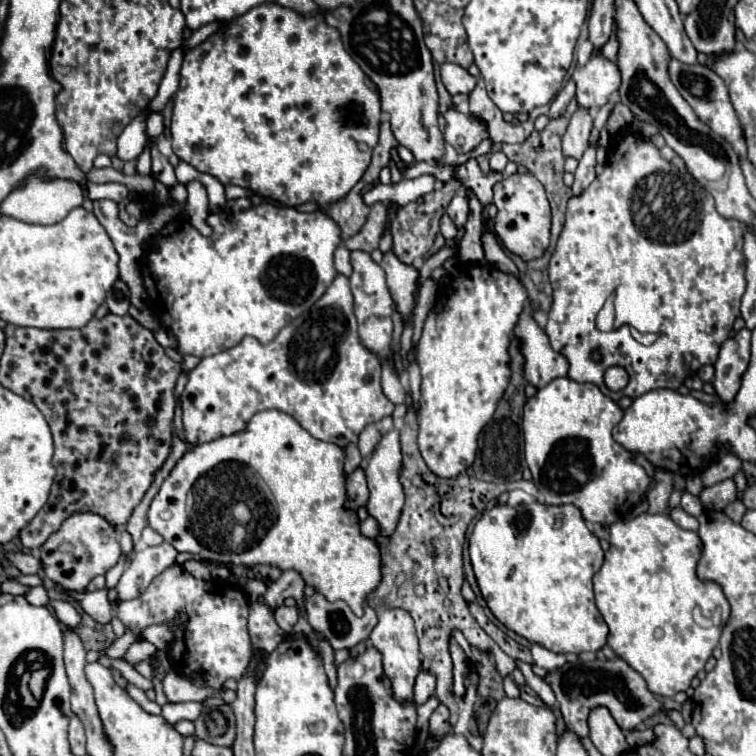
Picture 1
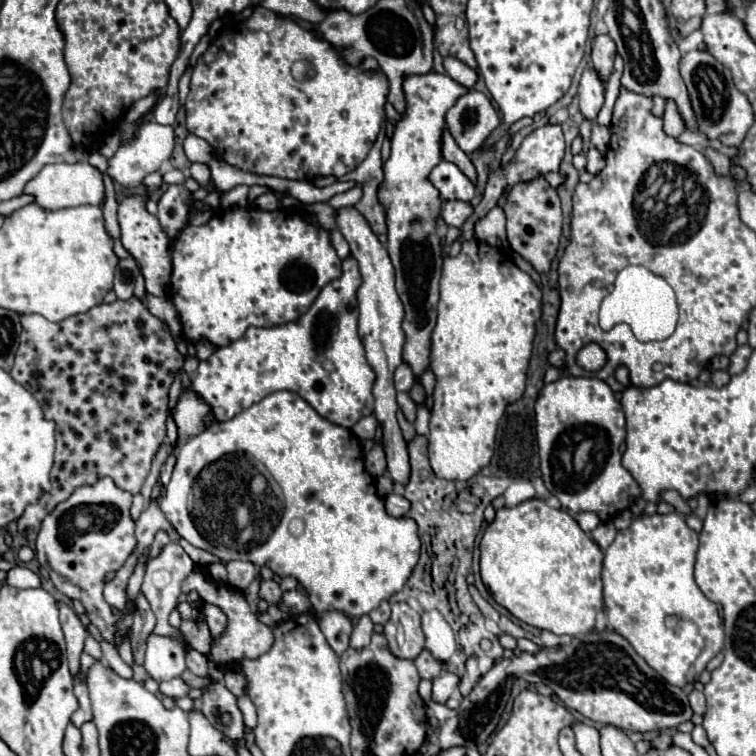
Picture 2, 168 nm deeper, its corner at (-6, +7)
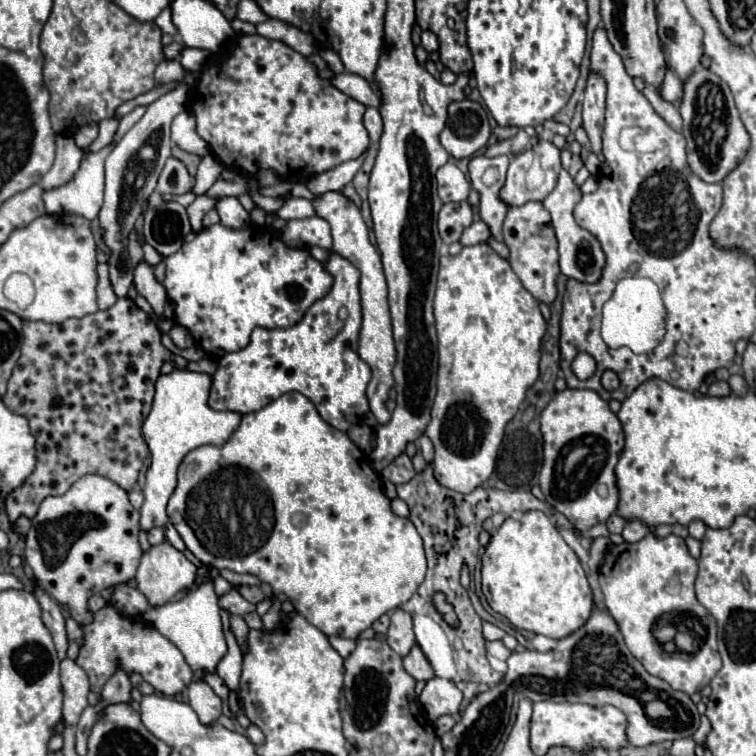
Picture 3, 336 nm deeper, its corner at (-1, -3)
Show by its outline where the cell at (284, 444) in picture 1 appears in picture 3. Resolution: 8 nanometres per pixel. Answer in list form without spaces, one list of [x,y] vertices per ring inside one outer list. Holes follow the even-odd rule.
[[[285,393],[279,399],[271,401],[267,407],[263,407],[255,413],[243,415],[239,427],[233,431],[233,435],[223,445],[201,445],[201,447],[189,451],[179,465],[177,487],[167,503],[167,515],[169,515],[169,521],[175,525],[177,533],[181,535],[181,539],[185,541],[187,549],[203,565],[215,567],[219,571],[231,569],[237,573],[249,573],[249,575],[259,577],[261,581],[269,583],[275,593],[285,593],[291,599],[295,611],[299,615],[303,615],[309,623],[319,627],[325,635],[341,635],[341,637],[357,639],[357,635],[363,629],[371,627],[371,623],[377,621],[383,613],[387,613],[387,611],[399,607],[401,603],[405,603],[407,599],[411,599],[415,589],[425,579],[427,563],[425,563],[425,553],[423,553],[423,541],[421,541],[419,533],[415,531],[415,525],[409,519],[397,517],[391,511],[389,499],[383,493],[381,477],[375,471],[371,471],[371,465],[369,465],[365,453],[345,433],[327,425],[315,411],[315,405],[299,393]]]

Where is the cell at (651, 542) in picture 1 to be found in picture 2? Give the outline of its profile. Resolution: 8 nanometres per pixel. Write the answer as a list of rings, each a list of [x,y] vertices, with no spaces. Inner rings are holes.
[[[678,513],[638,517],[624,531],[618,531],[614,543],[606,549],[602,563],[604,605],[608,607],[608,623],[616,633],[626,637],[634,651],[668,683],[684,687],[698,681],[708,661],[724,647],[724,625],[718,603],[712,603],[694,581],[694,563],[698,551],[698,537],[688,529]]]

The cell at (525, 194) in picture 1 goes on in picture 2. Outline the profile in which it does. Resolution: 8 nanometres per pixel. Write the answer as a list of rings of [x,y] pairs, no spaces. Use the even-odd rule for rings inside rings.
[[[542,177],[530,183],[520,183],[508,193],[504,213],[510,247],[518,251],[538,273],[546,273],[558,253],[562,235],[562,209],[558,193]]]

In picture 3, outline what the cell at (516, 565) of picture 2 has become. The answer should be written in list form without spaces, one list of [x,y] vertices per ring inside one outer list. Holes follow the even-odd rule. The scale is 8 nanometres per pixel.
[[[541,511],[507,517],[481,557],[487,603],[517,629],[563,639],[581,629],[593,613],[593,595],[585,569],[557,527]]]

